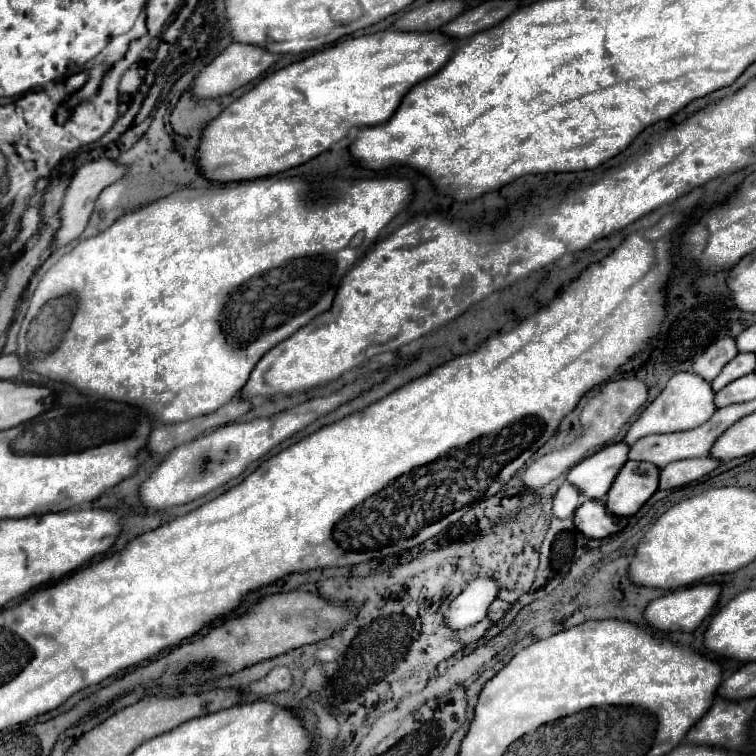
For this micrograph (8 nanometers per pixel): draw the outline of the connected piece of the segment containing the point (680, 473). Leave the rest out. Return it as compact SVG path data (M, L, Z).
M711 456L685 458L685 460L677 460L673 464L667 464L659 474L659 488L667 490L667 488L685 486L685 484L695 482L701 476L713 472L719 464L721 464L721 460L711 458Z

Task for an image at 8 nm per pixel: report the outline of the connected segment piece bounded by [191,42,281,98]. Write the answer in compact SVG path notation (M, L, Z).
M235 42L231 46L227 46L209 66L205 66L199 76L193 80L193 94L197 98L217 98L217 96L223 96L223 94L229 94L241 86L245 86L247 82L259 78L265 70L269 70L281 56L279 54L273 54L261 46L255 46L255 44L241 44L241 42Z

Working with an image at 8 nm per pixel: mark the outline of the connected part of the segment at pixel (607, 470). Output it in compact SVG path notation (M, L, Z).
M627 442L603 446L599 452L575 464L567 474L567 482L581 488L585 498L603 500L613 480L617 478L619 470L627 462L627 454L629 454Z

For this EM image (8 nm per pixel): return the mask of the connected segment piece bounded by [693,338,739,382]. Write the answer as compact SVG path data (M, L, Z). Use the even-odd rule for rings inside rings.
M735 338L717 340L713 346L709 346L709 348L695 360L693 372L711 382L711 380L723 370L723 366L725 366L729 360L733 360L737 354L739 354L739 350L737 350L737 344L735 344Z

